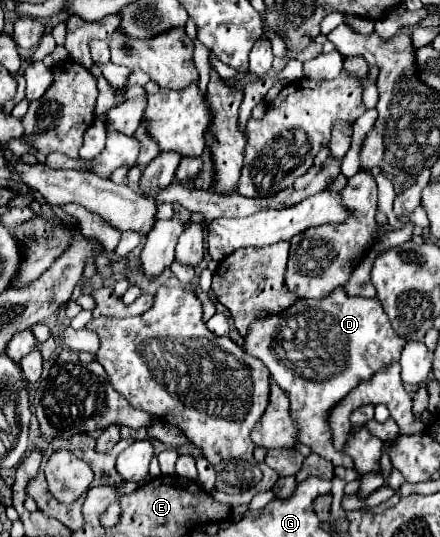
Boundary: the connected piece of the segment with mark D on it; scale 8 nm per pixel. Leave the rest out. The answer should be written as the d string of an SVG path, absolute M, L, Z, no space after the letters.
M343 287L335 289L329 299L299 299L287 311L255 321L245 339L245 351L261 359L275 383L287 391L291 415L299 425L301 443L331 461L334 467L352 469L353 460L337 453L331 443L331 431L327 425L331 405L343 399L343 395L347 395L359 381L371 379L375 371L387 367L393 359L399 361L403 345L405 339L393 333L379 299L347 297Z

